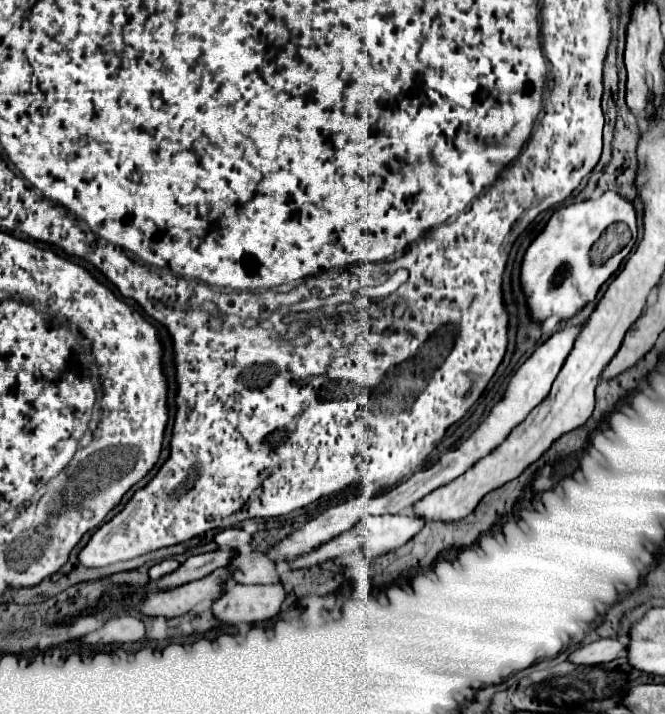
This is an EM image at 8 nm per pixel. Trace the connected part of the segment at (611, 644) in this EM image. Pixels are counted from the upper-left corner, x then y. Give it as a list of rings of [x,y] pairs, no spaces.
[[[599,639],[595,643],[583,645],[575,649],[567,661],[575,665],[599,665],[599,663],[609,663],[617,657],[623,657],[627,651],[627,643],[619,639]]]

